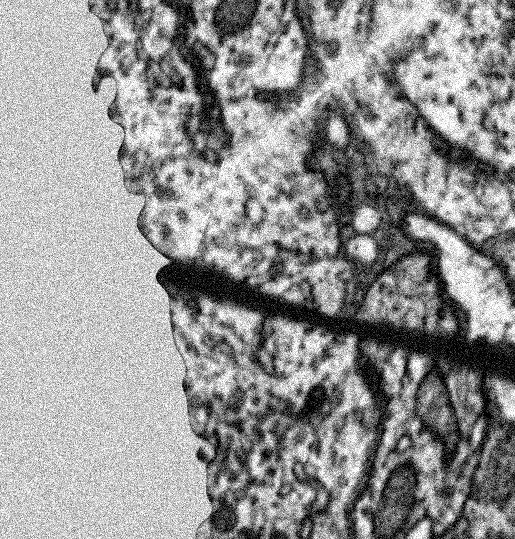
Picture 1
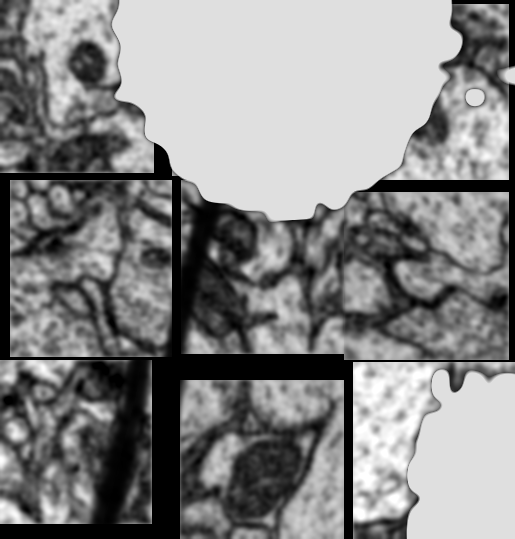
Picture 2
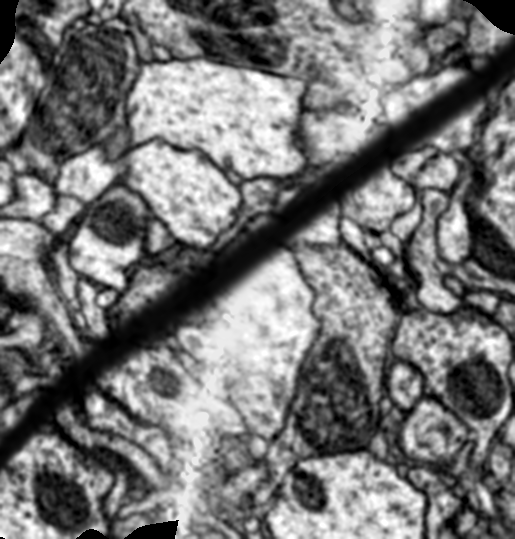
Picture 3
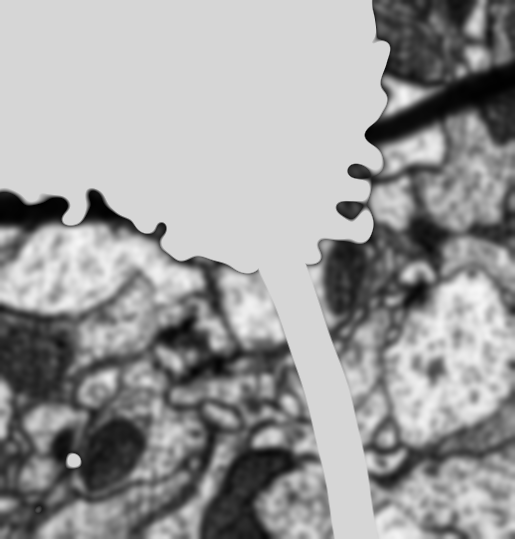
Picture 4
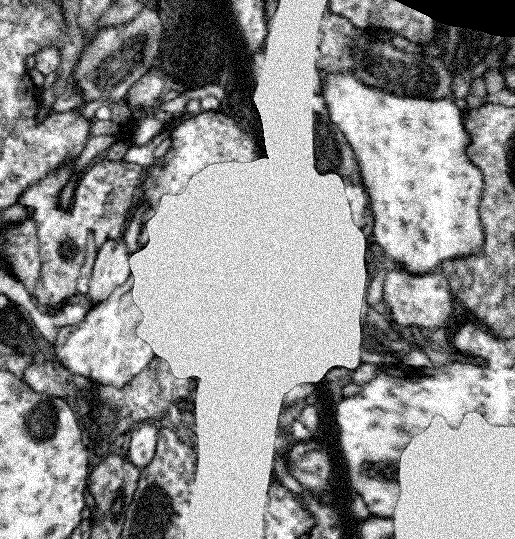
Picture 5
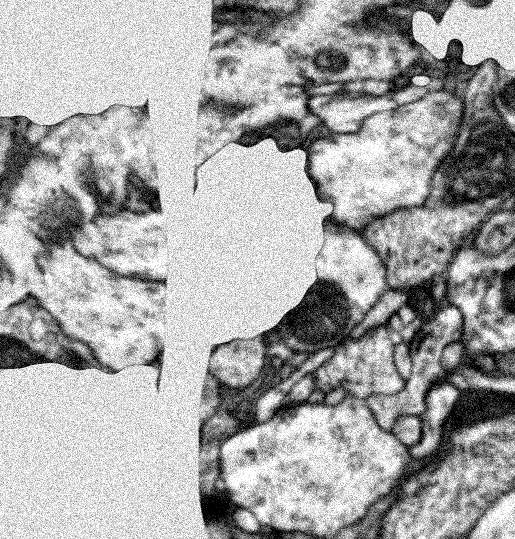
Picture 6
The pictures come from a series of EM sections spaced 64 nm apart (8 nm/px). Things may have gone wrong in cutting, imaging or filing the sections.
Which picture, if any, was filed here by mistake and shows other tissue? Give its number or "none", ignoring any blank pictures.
1

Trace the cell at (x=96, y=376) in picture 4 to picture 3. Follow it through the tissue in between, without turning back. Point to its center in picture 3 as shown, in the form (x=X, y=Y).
(x=406, y=385)

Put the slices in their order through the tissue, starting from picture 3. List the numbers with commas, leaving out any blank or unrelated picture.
3, 6, 4, 5, 2

